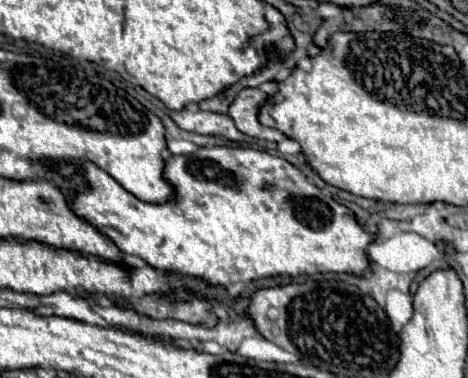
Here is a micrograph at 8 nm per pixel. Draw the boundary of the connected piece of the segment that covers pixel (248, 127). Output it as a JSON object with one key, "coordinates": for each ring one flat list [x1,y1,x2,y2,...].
{"coordinates":[[244,88,238,98,234,100,234,104,230,106,230,116,236,122,236,128,252,138,258,140,268,140,268,142,282,142,286,138,286,134,282,134,276,128,266,128,260,124,258,120,258,112,262,108,262,104,268,100,268,94,262,92,260,88]]}

